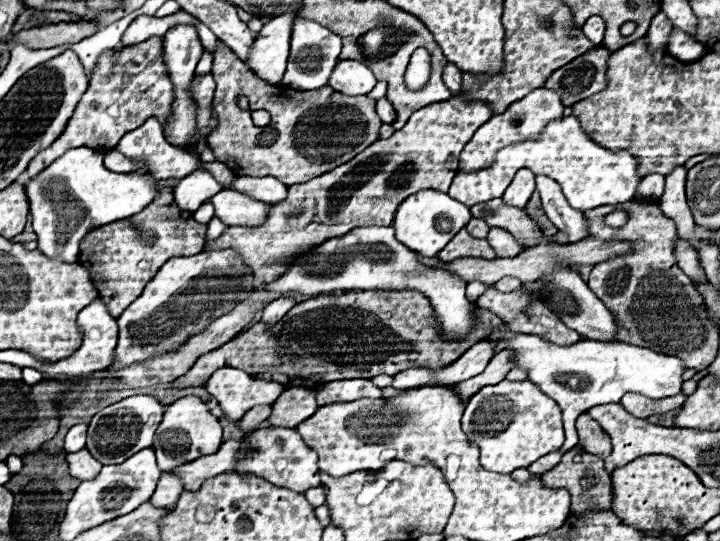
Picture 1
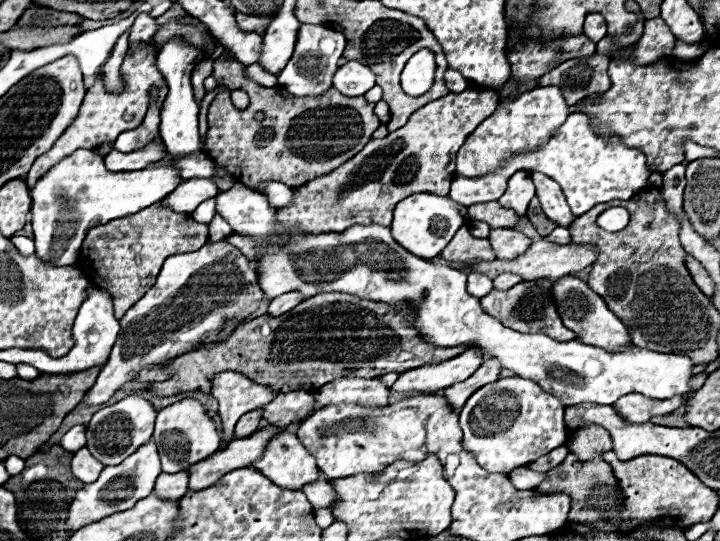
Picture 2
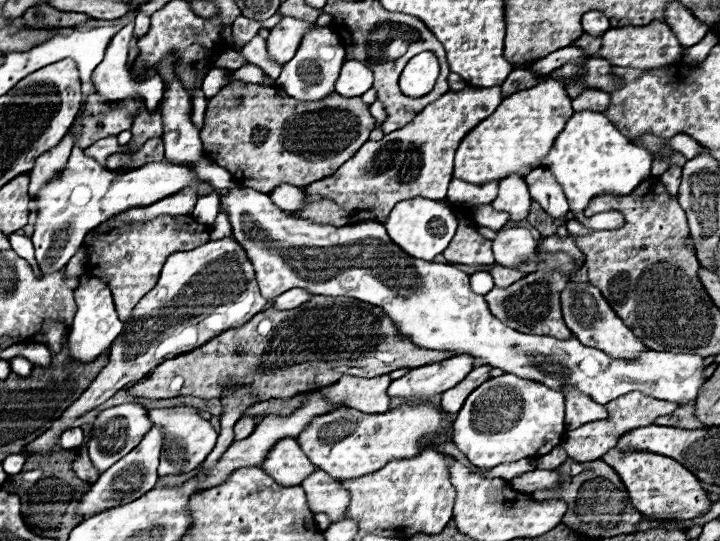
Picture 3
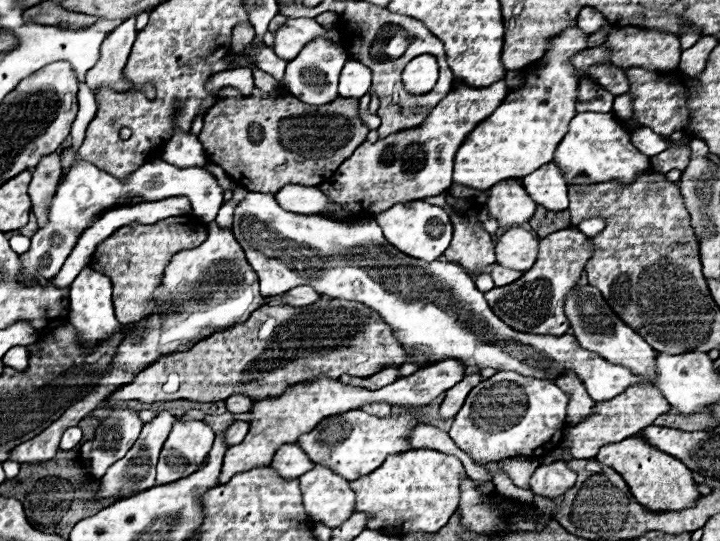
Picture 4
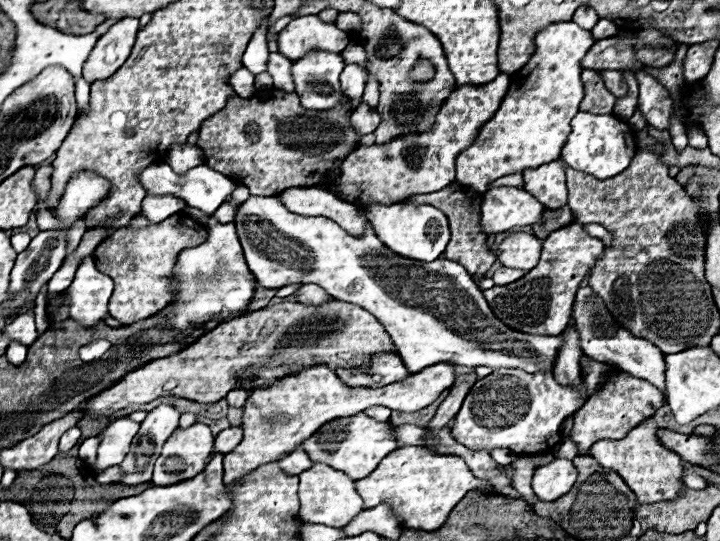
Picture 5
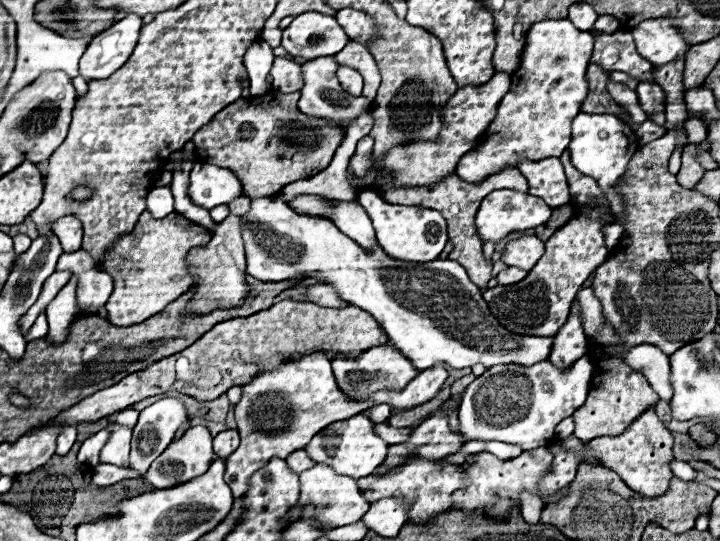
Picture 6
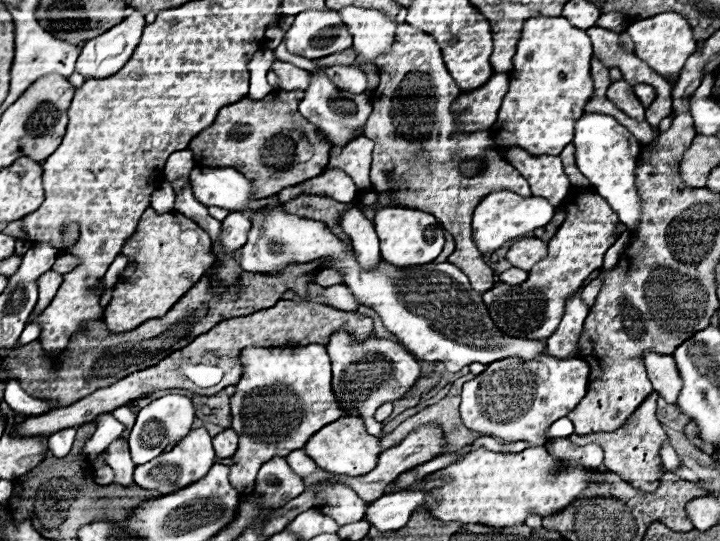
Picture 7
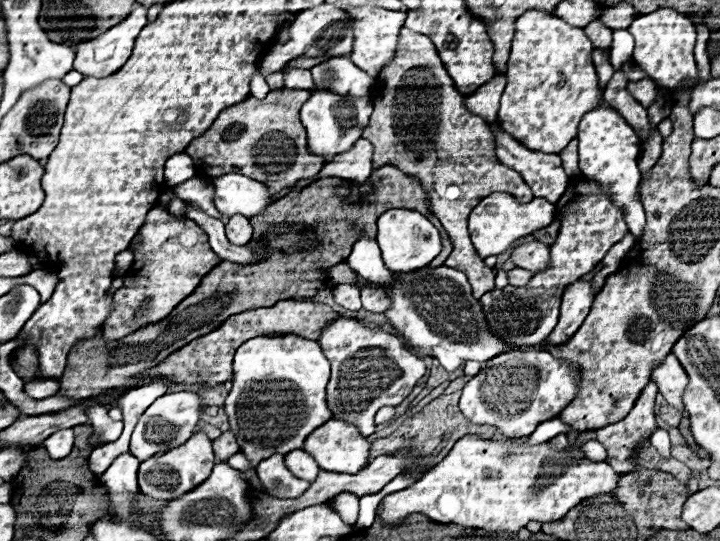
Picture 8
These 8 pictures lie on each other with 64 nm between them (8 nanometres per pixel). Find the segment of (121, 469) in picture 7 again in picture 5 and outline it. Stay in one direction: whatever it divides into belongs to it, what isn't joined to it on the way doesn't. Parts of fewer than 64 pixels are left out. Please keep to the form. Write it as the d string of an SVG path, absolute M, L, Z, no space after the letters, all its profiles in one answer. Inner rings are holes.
M116 418L108 424L106 430L100 432L100 446L98 446L98 458L94 462L94 470L104 470L108 466L120 464L124 456L128 454L128 448L132 444L132 438L136 436L140 424L132 422L128 418Z

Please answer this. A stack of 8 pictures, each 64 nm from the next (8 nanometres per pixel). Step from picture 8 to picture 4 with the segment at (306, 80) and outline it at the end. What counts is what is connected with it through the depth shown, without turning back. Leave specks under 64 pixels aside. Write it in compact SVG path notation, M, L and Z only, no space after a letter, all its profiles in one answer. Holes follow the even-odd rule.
M266 46L256 54L256 60L258 60L258 68L260 68L260 70L264 70L264 72L270 74L270 76L274 76L274 78L282 84L284 72L286 72L286 66L288 66L286 60L278 58L278 56L276 56L270 48L266 48Z

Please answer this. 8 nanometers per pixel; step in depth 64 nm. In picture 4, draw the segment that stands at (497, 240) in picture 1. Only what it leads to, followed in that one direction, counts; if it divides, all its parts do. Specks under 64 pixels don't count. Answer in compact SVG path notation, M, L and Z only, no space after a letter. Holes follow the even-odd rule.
M510 228L496 242L496 262L512 270L530 270L538 258L538 238L524 228Z

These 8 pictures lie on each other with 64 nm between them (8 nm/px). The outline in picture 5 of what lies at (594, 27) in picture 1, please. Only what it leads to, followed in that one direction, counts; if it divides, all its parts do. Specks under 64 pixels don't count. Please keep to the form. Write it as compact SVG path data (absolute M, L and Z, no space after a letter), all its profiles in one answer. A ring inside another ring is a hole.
M580 6L576 8L574 16L572 16L572 22L576 22L580 28L584 30L592 30L596 26L596 22L600 20L600 16L594 12L594 8L590 6Z

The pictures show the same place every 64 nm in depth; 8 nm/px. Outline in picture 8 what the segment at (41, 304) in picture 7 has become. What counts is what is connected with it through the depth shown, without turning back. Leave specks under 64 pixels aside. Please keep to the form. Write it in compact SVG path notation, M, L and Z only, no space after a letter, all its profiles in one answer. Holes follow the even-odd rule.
M34 270L34 272L30 272L30 274L24 276L24 278L16 278L16 282L32 284L32 286L40 292L42 302L44 302L44 300L48 300L48 294L54 292L56 276L52 276L52 272L48 272L48 270Z

